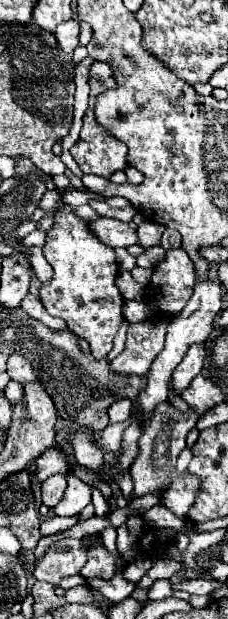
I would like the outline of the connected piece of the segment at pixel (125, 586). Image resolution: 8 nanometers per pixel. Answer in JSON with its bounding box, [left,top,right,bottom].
[86,572,135,602]

